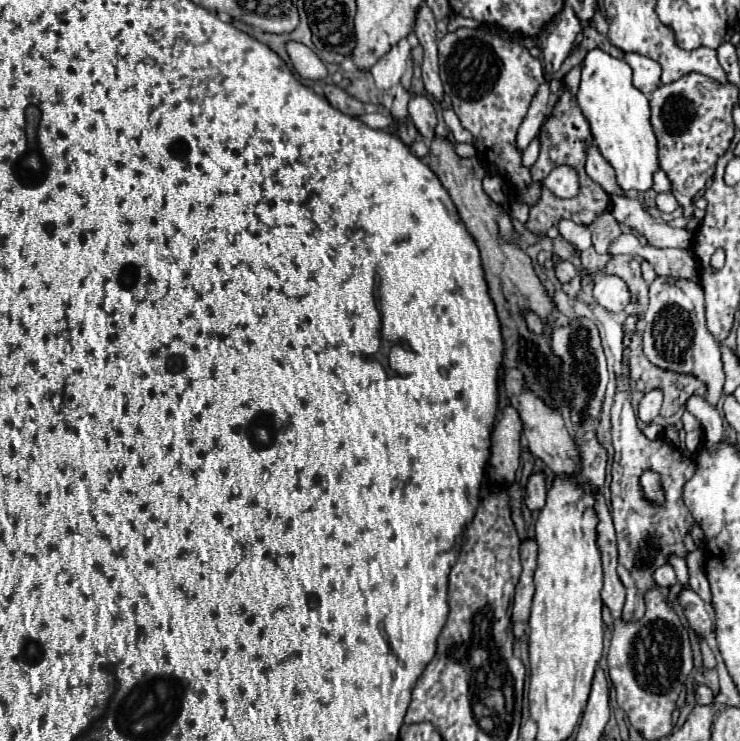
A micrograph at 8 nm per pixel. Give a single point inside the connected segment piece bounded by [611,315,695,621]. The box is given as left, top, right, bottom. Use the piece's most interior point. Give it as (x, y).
(647, 534)

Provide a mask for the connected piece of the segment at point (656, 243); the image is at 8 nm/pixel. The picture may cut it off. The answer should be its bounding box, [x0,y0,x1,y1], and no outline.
[609,195,693,249]

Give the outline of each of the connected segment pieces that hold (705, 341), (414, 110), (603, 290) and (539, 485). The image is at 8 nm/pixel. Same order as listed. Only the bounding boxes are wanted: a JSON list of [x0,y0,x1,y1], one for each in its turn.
[[643,277,723,407],[409,95,437,141],[593,275,631,313],[525,473,545,511]]

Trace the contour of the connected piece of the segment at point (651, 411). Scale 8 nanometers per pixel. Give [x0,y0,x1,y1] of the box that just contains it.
[637,391,663,425]

